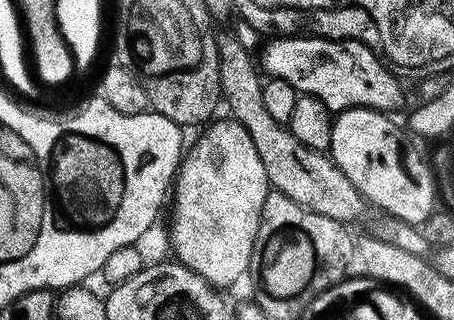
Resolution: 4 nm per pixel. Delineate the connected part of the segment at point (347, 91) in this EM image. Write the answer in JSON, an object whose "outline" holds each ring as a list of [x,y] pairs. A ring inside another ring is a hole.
{"outline":[[[302,35],[271,38],[264,44],[267,45],[263,48],[262,71],[267,71],[268,77],[289,82],[289,86],[304,96],[325,102],[332,114],[350,108],[372,108],[391,114],[403,100],[403,88],[394,76],[396,73],[373,50],[369,50],[369,46],[361,42]]]}

